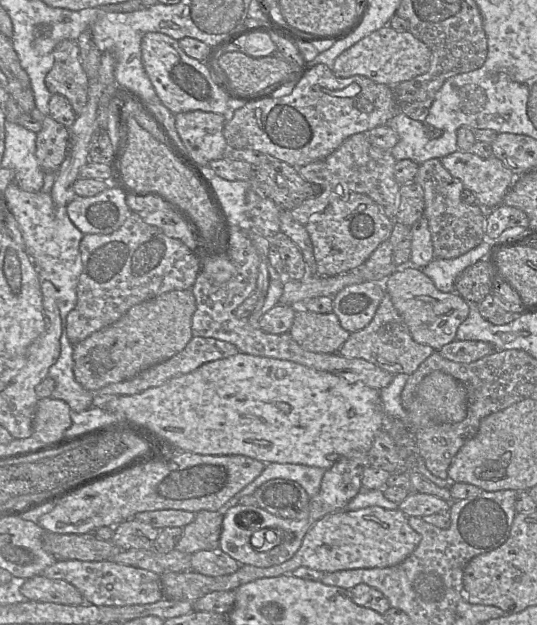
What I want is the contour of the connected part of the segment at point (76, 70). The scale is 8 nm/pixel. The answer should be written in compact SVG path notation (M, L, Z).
M65 39L53 50L54 64L45 77L51 94L63 95L79 115L87 103L88 77L82 67L75 40Z

